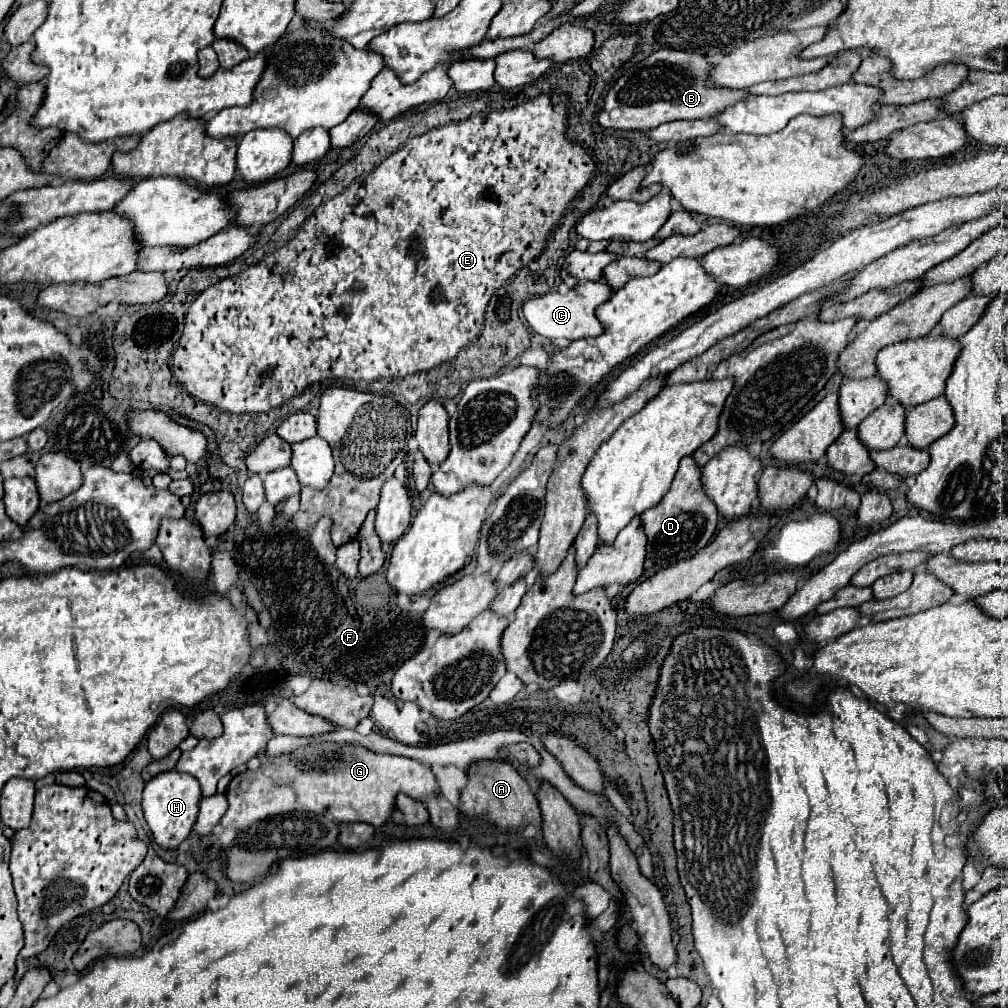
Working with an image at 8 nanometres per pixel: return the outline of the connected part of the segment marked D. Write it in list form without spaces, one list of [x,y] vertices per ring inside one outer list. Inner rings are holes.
[[[685,457],[679,463],[677,475],[671,483],[671,489],[659,501],[659,507],[653,507],[651,511],[645,511],[641,515],[641,529],[647,535],[647,557],[659,567],[661,567],[663,557],[665,557],[665,561],[669,561],[669,563],[665,563],[665,567],[675,565],[677,561],[693,557],[699,549],[707,547],[713,539],[713,533],[719,523],[719,515],[715,511],[715,505],[701,493],[699,475],[701,475],[701,469],[695,467],[691,457]],[[699,513],[703,515],[703,523],[699,523],[701,521]]]

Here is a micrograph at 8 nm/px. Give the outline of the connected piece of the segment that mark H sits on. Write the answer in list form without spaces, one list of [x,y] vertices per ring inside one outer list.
[[[165,771],[165,773],[155,775],[151,781],[147,781],[145,791],[143,791],[143,813],[145,813],[145,821],[149,823],[149,829],[155,841],[161,847],[175,849],[189,835],[197,819],[199,801],[201,801],[199,783],[189,773]]]

